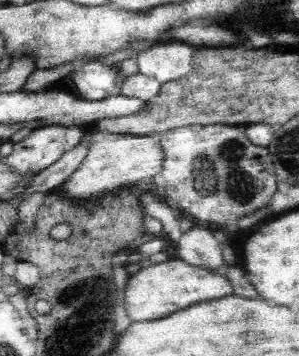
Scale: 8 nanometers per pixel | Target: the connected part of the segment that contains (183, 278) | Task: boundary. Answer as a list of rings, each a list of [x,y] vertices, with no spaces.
[[[179,258],[141,267],[134,276],[128,277],[127,282],[125,309],[132,323],[158,320],[160,316],[170,316],[176,310],[201,301],[235,295],[232,284],[224,277],[223,268],[218,271],[205,270],[204,267],[193,267]]]

